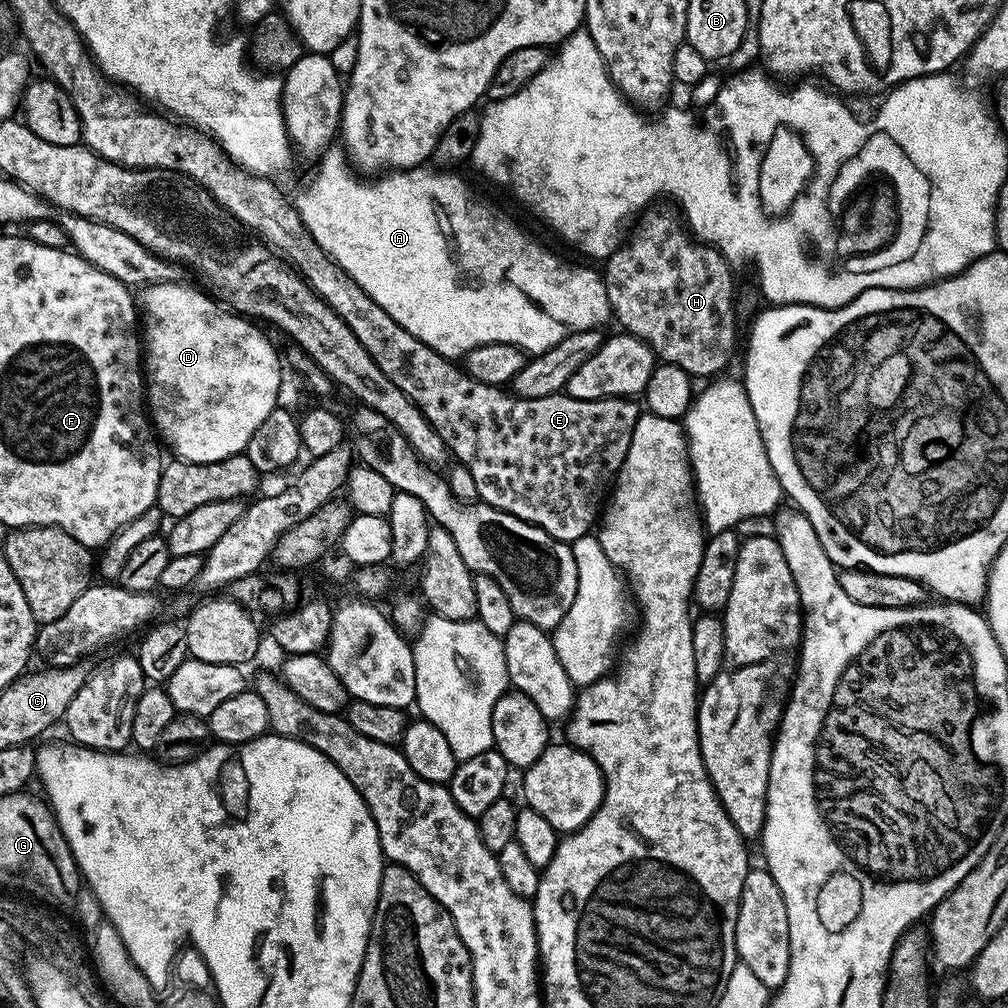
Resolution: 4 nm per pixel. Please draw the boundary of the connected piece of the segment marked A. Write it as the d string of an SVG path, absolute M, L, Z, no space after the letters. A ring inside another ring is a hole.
M340 146L329 147L318 163L312 181L294 196L306 230L320 249L342 266L398 326L438 354L463 358L471 348L483 345L480 340L485 344L513 344L525 354L539 354L549 352L570 334L600 328L610 320L612 307L599 271L571 264L543 248L506 213L472 196L467 182L456 176L460 174L455 171L421 166L392 170L383 178L361 178L352 167L348 153ZM436 236L444 236L440 248L464 252L464 268L452 264L456 256L448 256L448 264L436 264ZM492 240L496 240L496 256L512 256L512 260L508 260L508 272L504 272L504 260L496 260L496 272L492 272ZM468 248L472 248L472 264L468 264Z

